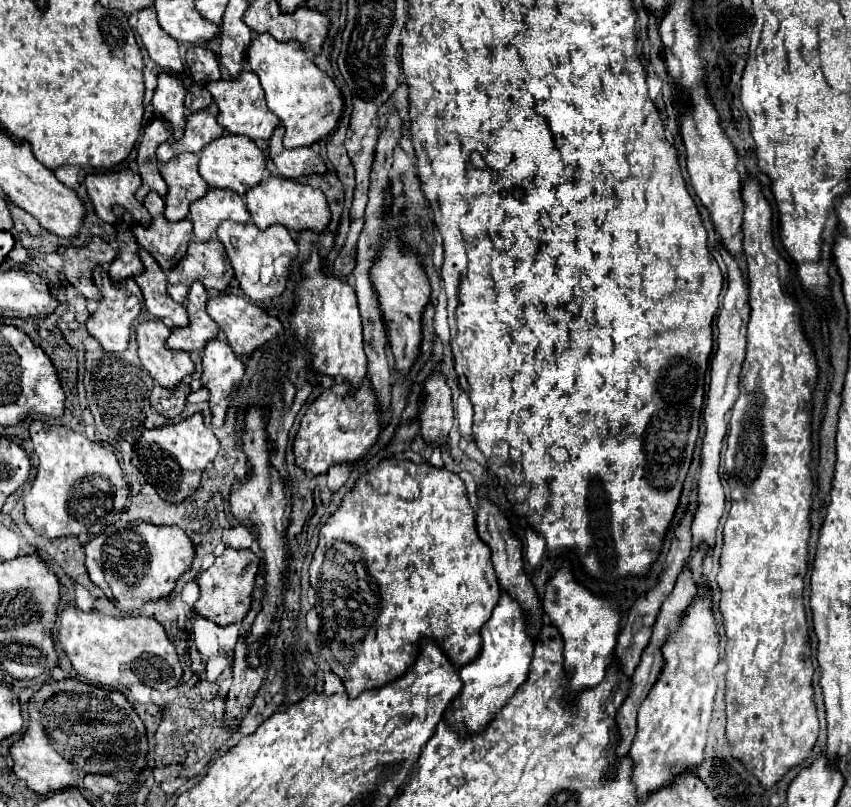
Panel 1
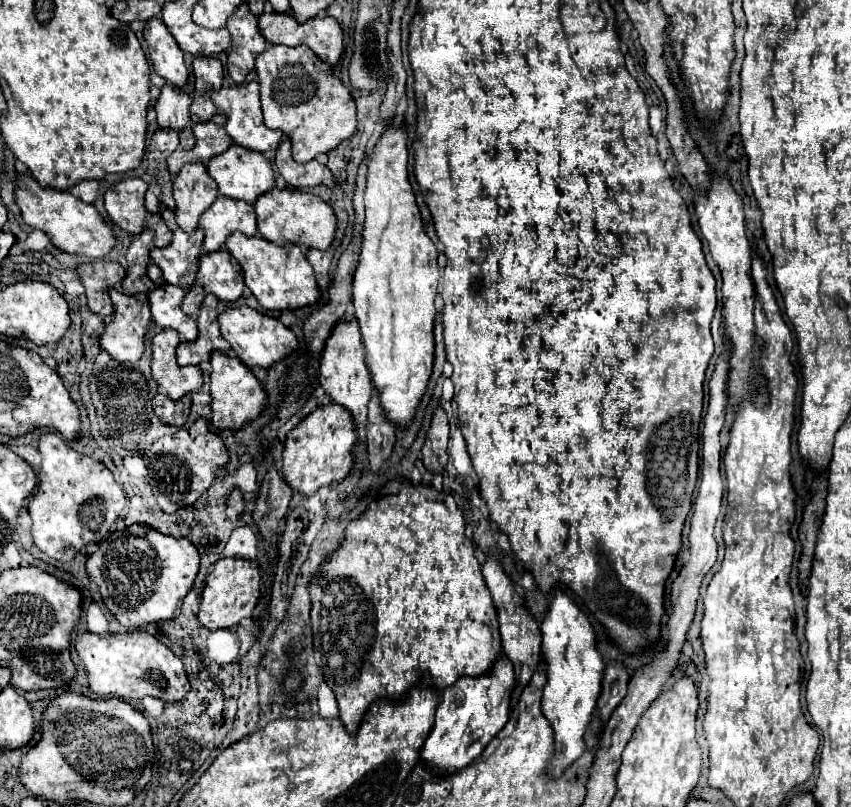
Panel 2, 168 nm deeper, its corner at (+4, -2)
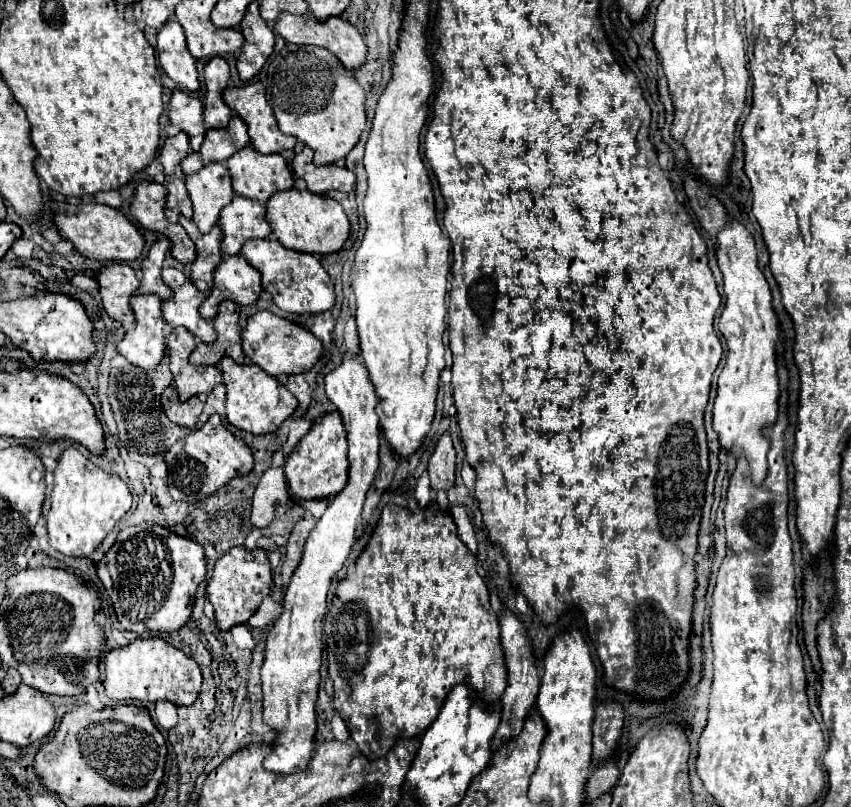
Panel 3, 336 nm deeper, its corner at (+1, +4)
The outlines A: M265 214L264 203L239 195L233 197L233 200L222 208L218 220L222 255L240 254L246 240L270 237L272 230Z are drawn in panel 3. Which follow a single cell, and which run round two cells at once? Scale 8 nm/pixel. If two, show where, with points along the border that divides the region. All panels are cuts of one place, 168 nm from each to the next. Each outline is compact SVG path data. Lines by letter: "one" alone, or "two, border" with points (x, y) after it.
A: one

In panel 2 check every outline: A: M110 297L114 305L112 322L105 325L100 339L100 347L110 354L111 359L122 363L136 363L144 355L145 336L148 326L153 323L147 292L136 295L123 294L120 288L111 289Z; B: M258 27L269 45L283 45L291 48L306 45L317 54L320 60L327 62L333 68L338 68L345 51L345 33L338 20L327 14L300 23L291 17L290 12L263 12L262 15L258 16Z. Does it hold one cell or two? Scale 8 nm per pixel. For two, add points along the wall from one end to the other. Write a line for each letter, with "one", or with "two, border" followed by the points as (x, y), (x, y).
A: one
B: one

